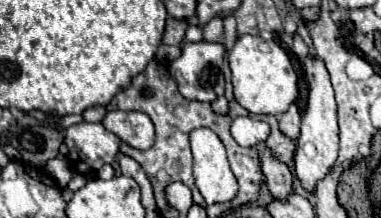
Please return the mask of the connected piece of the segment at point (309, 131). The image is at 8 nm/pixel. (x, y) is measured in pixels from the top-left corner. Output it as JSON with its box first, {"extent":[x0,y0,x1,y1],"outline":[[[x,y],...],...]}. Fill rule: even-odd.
{"extent":[293,35,339,193],"outline":[[[295,35],[293,41],[293,53],[303,61],[305,65],[305,75],[309,83],[309,99],[307,99],[307,111],[301,119],[301,135],[297,139],[295,147],[295,177],[299,179],[301,187],[307,193],[317,191],[317,183],[329,173],[337,159],[339,151],[339,127],[337,127],[337,107],[335,107],[335,97],[333,97],[333,87],[329,81],[329,73],[323,65],[321,59],[309,57],[309,49],[303,43],[299,35]]]}

